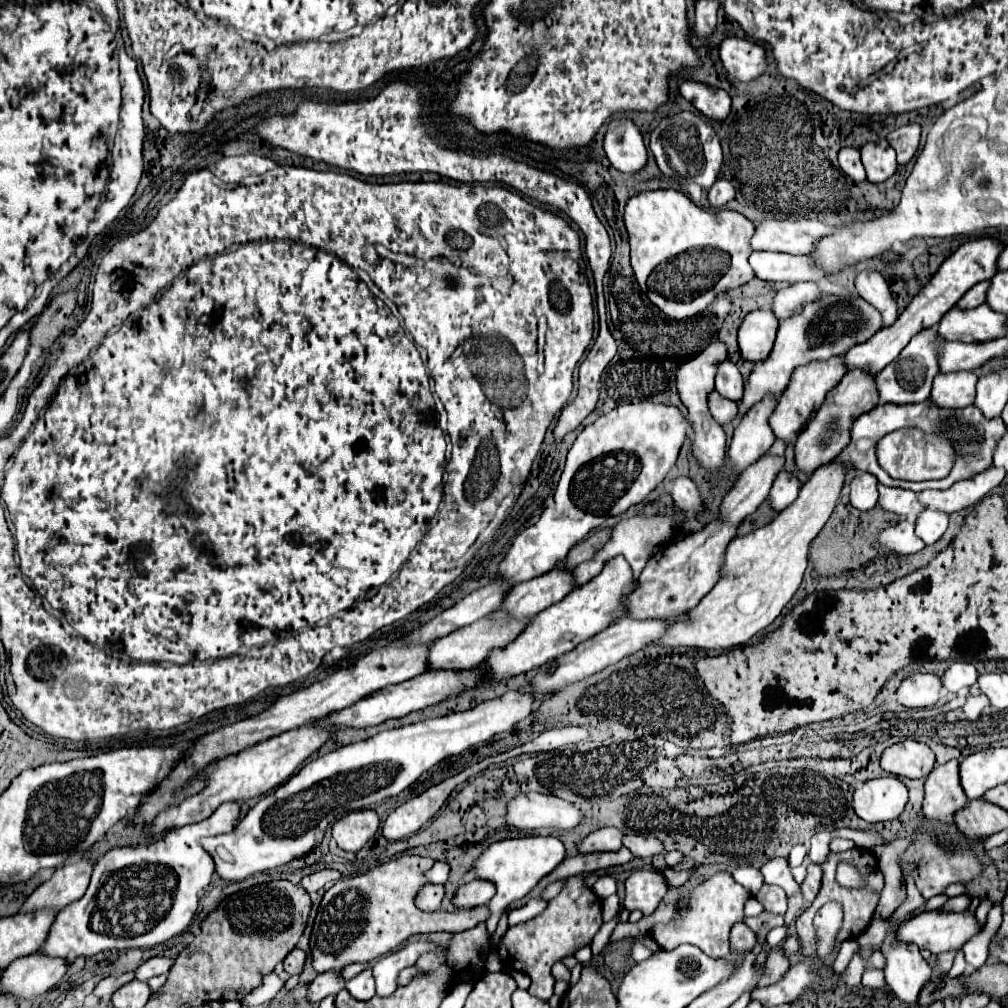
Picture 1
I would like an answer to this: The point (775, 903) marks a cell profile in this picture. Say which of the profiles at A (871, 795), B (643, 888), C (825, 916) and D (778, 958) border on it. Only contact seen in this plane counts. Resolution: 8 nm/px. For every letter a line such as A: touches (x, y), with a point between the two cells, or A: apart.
A: apart
B: apart
C: apart
D: apart

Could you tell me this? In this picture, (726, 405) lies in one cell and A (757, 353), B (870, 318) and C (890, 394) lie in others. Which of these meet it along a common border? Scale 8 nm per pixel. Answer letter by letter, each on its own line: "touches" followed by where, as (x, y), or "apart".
A: apart
B: touches (736, 412)
C: apart

